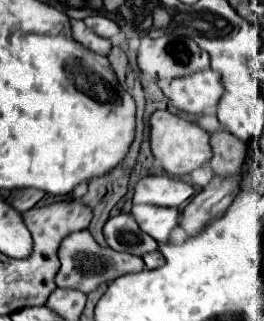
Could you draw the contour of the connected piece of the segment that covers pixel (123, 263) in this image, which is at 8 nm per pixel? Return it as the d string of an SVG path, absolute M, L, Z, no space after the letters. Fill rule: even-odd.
M78 231L68 235L60 245L58 257L60 257L60 271L56 275L56 285L64 289L78 289L82 293L90 293L98 289L102 283L114 281L120 275L138 273L144 267L142 257L118 253L108 245L98 245L96 239L90 235L90 231Z

